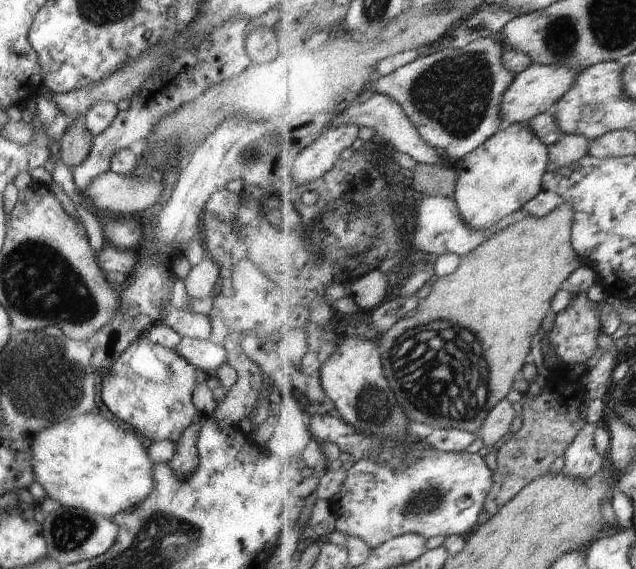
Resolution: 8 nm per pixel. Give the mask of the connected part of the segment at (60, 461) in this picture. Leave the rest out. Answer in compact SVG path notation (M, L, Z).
M96 410L60 421L41 429L32 438L29 452L32 454L31 468L34 481L37 481L45 495L58 501L60 506L80 508L87 512L112 517L120 510L128 509L142 501L151 490L151 465L146 457L146 449L137 433L124 431L101 417Z

